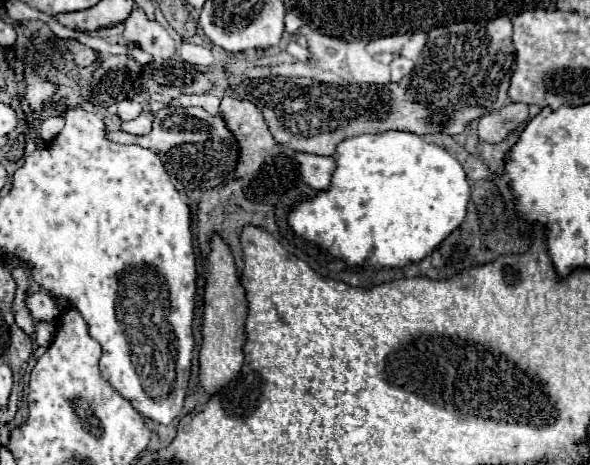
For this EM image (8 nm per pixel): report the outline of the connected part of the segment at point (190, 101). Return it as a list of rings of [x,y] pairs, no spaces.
[[[208,93],[208,95],[180,95],[178,101],[181,107],[202,107],[210,115],[218,115],[218,107],[220,107],[220,99],[214,97],[212,93]]]

